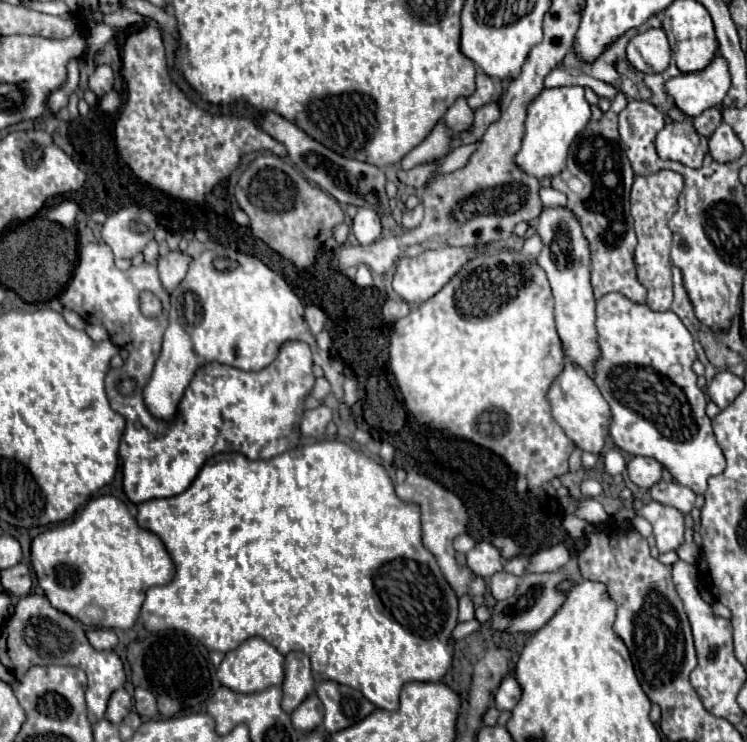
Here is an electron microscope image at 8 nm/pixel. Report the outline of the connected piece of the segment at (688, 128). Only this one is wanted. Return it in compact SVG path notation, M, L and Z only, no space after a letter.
M690 120L668 122L656 138L658 156L664 160L680 162L688 168L700 168L708 152L708 140L704 136L698 136L696 144L692 142L692 134L696 134L696 130Z

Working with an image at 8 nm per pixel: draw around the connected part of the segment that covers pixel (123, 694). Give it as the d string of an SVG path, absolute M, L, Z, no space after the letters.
M120 688L120 690L116 690L116 694L112 694L112 698L108 702L106 718L112 724L120 724L130 710L132 710L132 698L130 698L130 694L124 688Z

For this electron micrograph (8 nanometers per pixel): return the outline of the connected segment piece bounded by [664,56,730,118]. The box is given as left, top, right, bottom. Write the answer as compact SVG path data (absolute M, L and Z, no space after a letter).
M716 56L702 72L670 78L664 84L664 90L682 114L692 118L700 116L704 110L722 104L726 92L730 90L728 64L722 56Z

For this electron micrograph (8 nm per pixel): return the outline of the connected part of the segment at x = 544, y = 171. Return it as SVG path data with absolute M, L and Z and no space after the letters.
M562 86L562 88L544 88L530 104L526 116L526 134L522 140L522 148L516 156L516 164L536 176L538 180L544 176L556 176L566 166L566 156L576 134L590 120L590 104L584 98L584 86Z

